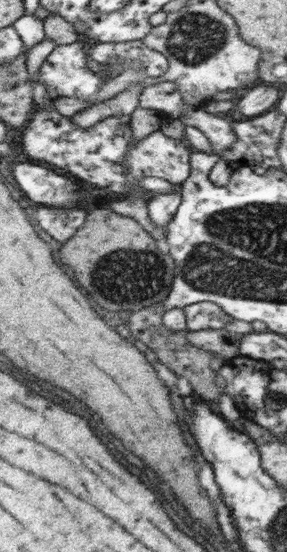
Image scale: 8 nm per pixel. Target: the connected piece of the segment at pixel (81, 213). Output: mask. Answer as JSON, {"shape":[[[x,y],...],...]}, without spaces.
{"shape":[[[40,206],[36,210],[36,220],[42,230],[46,230],[52,238],[64,242],[74,236],[74,232],[86,220],[88,208],[48,208]]]}

